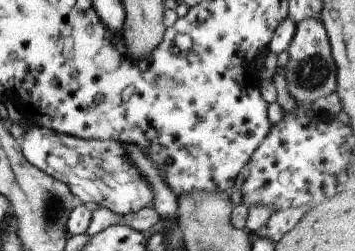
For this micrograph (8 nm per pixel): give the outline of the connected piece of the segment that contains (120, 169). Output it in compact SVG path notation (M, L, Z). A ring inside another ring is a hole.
M27 124L19 144L22 156L28 163L64 183L81 204L93 203L120 216L151 206L150 185L140 177L138 169L128 163L126 153L122 151L124 147L118 140L76 139Z

